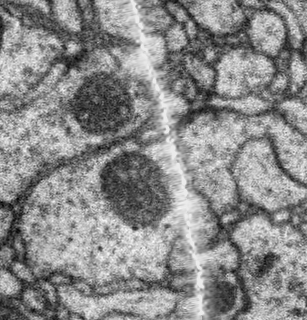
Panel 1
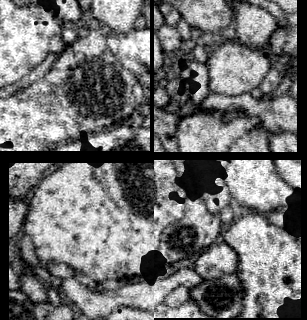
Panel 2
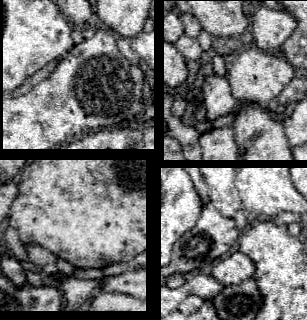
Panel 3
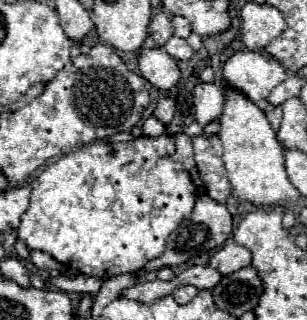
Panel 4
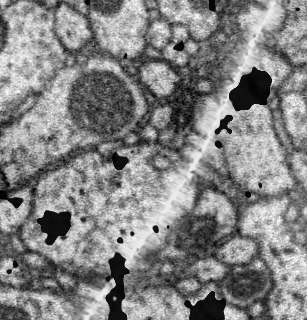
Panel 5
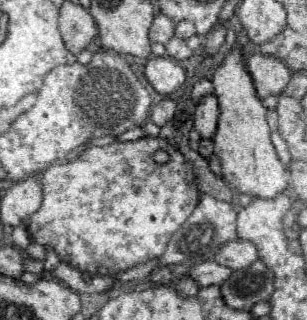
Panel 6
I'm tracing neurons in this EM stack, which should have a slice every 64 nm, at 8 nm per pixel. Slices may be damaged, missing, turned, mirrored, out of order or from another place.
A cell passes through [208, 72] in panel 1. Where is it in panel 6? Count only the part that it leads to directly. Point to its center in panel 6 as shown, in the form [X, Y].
[207, 113]

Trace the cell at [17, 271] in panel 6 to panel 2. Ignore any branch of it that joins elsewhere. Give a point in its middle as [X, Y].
[37, 293]

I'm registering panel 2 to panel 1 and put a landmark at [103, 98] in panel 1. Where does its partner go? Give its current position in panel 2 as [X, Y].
[97, 82]

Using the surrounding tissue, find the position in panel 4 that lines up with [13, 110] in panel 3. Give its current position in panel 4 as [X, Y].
[11, 121]

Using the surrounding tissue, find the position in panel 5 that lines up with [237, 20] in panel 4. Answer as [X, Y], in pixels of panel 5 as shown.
[235, 26]

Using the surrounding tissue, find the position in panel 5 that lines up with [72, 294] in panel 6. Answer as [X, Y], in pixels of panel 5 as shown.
[70, 300]

